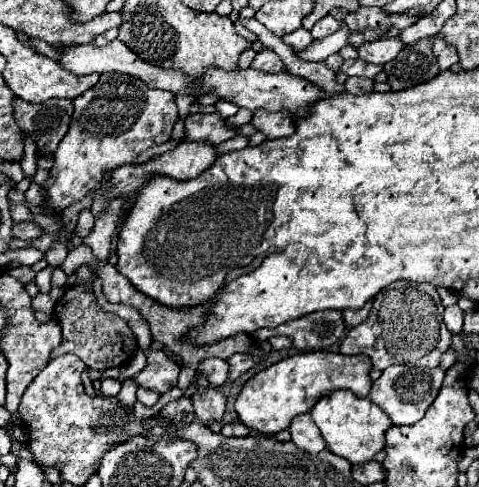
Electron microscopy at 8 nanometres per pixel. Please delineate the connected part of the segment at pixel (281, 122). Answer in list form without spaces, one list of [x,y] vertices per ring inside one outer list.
[[[258,109],[254,111],[254,117],[250,121],[258,131],[262,131],[268,139],[278,139],[278,137],[290,137],[294,133],[294,123],[290,113],[286,111],[264,111]]]

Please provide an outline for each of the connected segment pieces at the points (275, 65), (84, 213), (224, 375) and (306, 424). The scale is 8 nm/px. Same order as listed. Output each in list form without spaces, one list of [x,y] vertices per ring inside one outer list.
[[[262,47],[262,51],[260,51],[260,53],[256,53],[256,57],[254,57],[254,61],[252,61],[252,65],[250,65],[250,67],[258,69],[258,71],[278,73],[278,71],[282,71],[284,63],[282,63],[282,59],[280,59],[272,49]]]
[[[82,209],[82,211],[80,211],[80,219],[78,219],[76,233],[78,233],[80,237],[86,237],[88,231],[92,229],[92,225],[94,225],[94,217],[92,217],[90,209]]]
[[[216,357],[206,359],[198,365],[198,371],[202,371],[206,377],[210,377],[210,383],[214,383],[214,385],[224,385],[228,381],[228,369],[230,369],[230,365]]]
[[[306,413],[306,415],[296,415],[290,423],[290,435],[292,435],[292,443],[302,449],[302,451],[308,451],[308,453],[320,453],[326,443],[322,439],[322,435],[318,433],[318,427],[316,423],[312,421],[312,417]]]

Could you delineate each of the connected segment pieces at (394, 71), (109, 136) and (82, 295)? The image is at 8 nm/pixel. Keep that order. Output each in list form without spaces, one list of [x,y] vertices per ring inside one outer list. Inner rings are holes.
[[[428,37],[414,45],[404,45],[398,57],[384,65],[384,71],[388,75],[388,85],[394,91],[420,85],[440,73]]]
[[[102,73],[94,89],[88,89],[86,93],[82,93],[82,97],[74,99],[74,113],[72,113],[70,129],[54,153],[54,165],[50,169],[46,183],[42,185],[44,215],[52,215],[52,217],[60,215],[66,207],[82,201],[98,183],[102,183],[106,173],[110,173],[112,169],[120,165],[136,163],[140,153],[144,153],[146,149],[154,145],[166,143],[170,139],[172,127],[176,121],[178,121],[178,107],[174,101],[174,93],[150,89],[146,83],[130,75]]]
[[[88,283],[66,287],[54,307],[54,315],[62,327],[62,341],[54,349],[54,353],[50,353],[50,359],[66,355],[66,353],[74,353],[86,363],[88,369],[104,371],[110,367],[124,365],[126,361],[132,359],[134,351],[138,349],[136,337],[132,335],[128,323],[114,313],[106,313],[98,305]]]

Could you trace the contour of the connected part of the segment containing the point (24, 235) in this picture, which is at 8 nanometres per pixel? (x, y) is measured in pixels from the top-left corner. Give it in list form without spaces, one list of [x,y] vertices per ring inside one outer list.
[[[30,221],[14,223],[14,225],[12,225],[12,233],[14,233],[14,237],[20,237],[20,239],[24,239],[24,241],[30,241],[30,239],[36,239],[36,237],[42,235],[42,231],[40,231],[34,223],[30,223]]]

